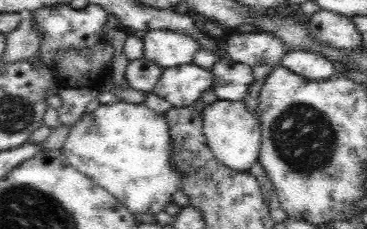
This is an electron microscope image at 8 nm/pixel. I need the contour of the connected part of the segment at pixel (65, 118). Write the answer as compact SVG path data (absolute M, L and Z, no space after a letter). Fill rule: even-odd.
M65 87L57 93L62 99L62 105L57 110L60 125L74 126L83 114L86 114L88 104L94 101L99 92L88 88Z

